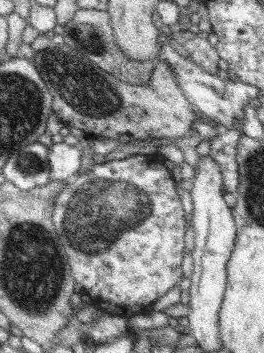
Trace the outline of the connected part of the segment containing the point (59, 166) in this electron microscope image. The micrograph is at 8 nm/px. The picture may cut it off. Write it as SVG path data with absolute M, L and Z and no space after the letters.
M65 142L53 143L48 147L48 166L52 180L65 182L77 175L82 166L82 151L78 145Z

